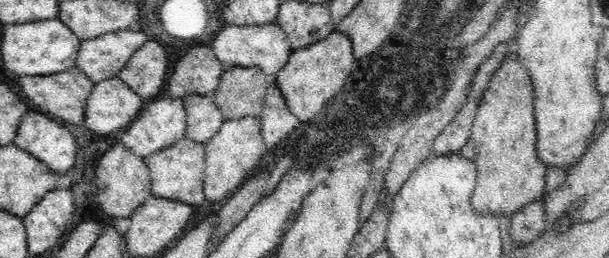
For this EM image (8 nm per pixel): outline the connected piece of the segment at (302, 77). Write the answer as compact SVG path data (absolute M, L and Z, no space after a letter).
M337 27L330 31L328 37L293 50L288 63L274 76L277 88L282 92L292 115L300 121L308 121L318 115L324 107L331 103L337 93L342 91L346 78L355 68L352 42Z

